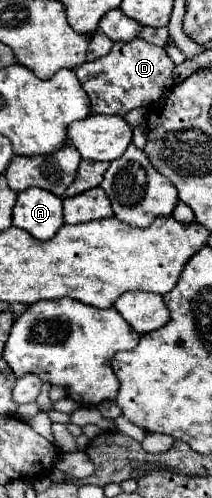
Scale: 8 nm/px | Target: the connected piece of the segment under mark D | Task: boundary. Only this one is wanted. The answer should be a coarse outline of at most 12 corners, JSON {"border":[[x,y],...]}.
{"border":[[144,39],[114,43],[76,75],[94,113],[126,115],[174,85]]}

